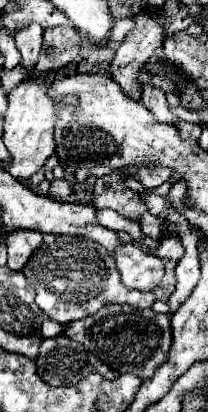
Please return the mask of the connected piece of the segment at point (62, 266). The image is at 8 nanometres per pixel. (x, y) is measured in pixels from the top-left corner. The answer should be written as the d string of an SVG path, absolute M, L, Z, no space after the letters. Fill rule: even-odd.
M46 234L44 240L42 240L42 246L38 246L32 256L28 258L26 266L22 268L22 274L26 276L26 280L30 282L30 286L34 286L36 290L36 304L42 308L42 312L46 312L52 320L60 322L60 324L66 324L66 322L74 322L74 320L82 320L90 314L96 314L102 306L106 304L130 304L134 308L146 308L146 306L152 306L156 300L162 300L166 302L174 288L176 288L176 260L168 260L164 258L166 262L166 270L164 270L164 278L162 282L154 288L154 292L140 292L140 290L130 290L122 284L120 280L120 272L116 268L116 262L114 258L108 254L108 250L104 246L100 246L98 242L94 240L88 240L88 238L82 238L82 236L64 236L64 234Z

